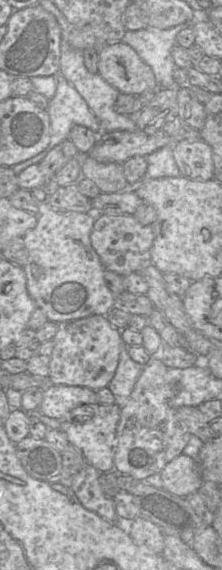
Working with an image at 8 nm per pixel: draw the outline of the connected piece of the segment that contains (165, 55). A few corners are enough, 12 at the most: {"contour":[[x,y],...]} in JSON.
{"contour":[[167,29],[126,30],[121,41],[151,67],[159,88],[176,90],[171,54],[177,34]]}

